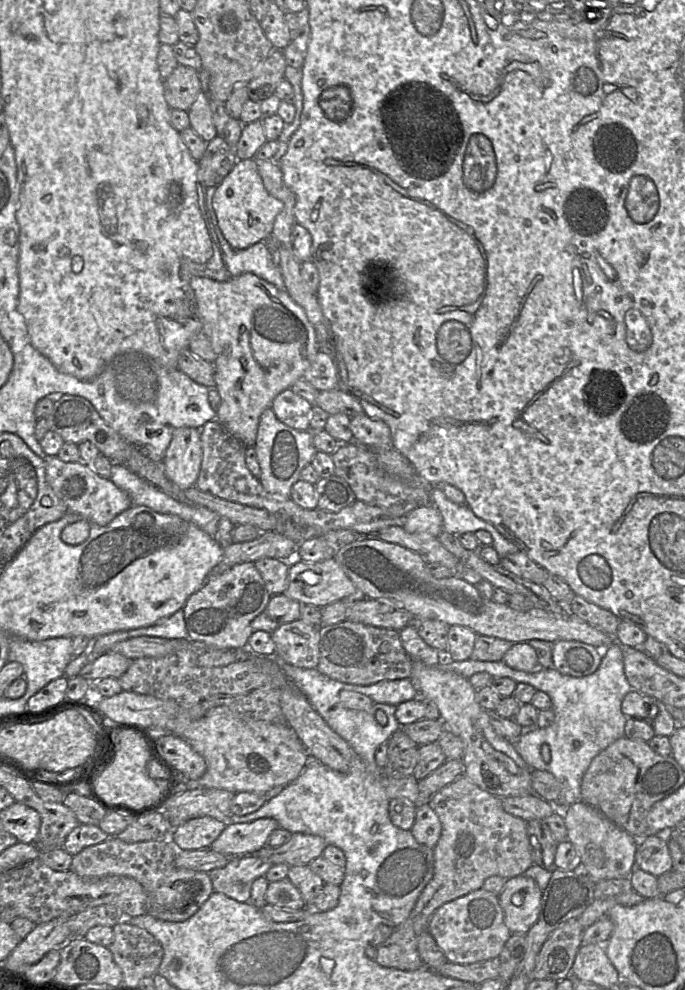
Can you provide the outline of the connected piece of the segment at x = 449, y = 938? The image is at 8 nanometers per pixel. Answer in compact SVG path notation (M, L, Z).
M483 888L440 906L430 918L428 932L447 960L457 964L473 964L497 958L512 935L504 922L499 895Z

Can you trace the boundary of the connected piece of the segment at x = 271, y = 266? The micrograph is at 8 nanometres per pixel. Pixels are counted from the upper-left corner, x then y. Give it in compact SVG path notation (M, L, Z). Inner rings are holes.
M207 198L207 210L214 224L222 259L229 275L238 276L243 273L253 273L272 283L276 288L285 290L285 283L274 257L269 240L257 242L245 249L235 249L223 237L216 223L216 215L212 207L212 198Z

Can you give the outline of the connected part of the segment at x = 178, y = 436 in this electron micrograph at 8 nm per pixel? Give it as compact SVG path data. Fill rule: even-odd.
M181 427L174 431L163 464L167 478L181 489L196 484L203 458L201 430Z

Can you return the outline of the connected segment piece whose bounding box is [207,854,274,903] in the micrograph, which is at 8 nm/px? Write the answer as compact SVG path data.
M251 854L233 857L224 867L208 873L213 890L242 903L249 902L255 879L265 876L274 865L267 859Z

